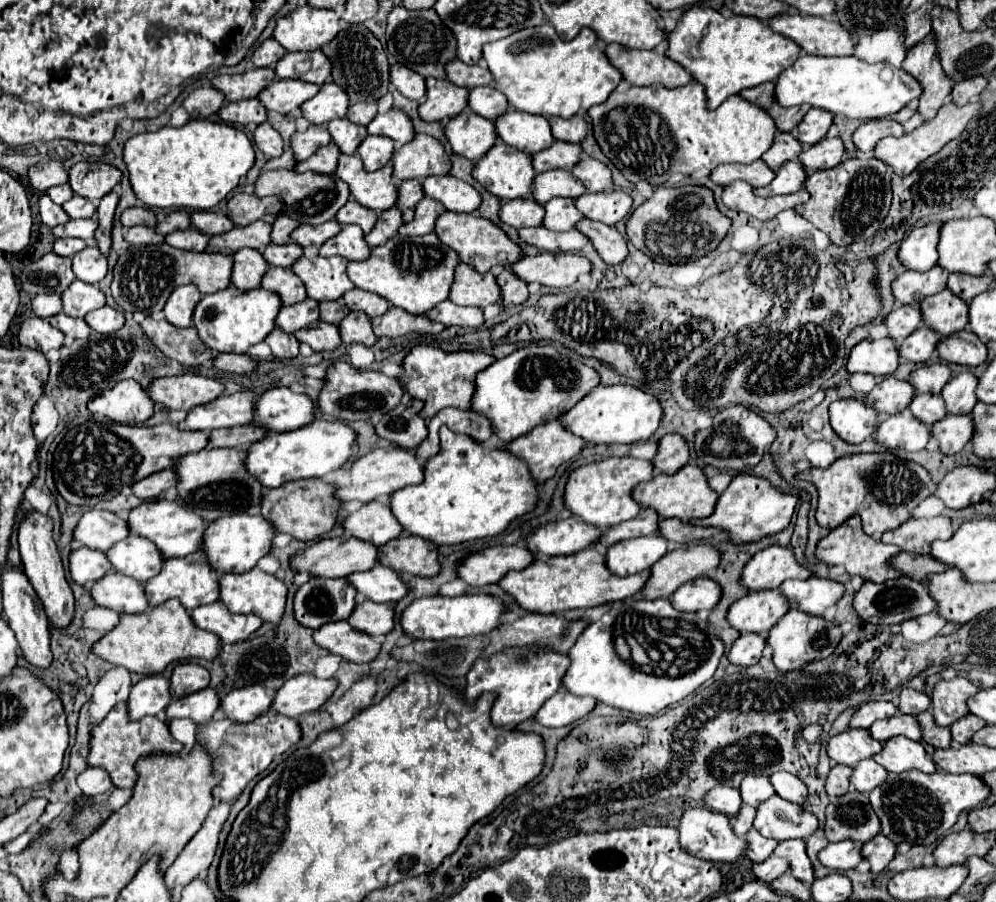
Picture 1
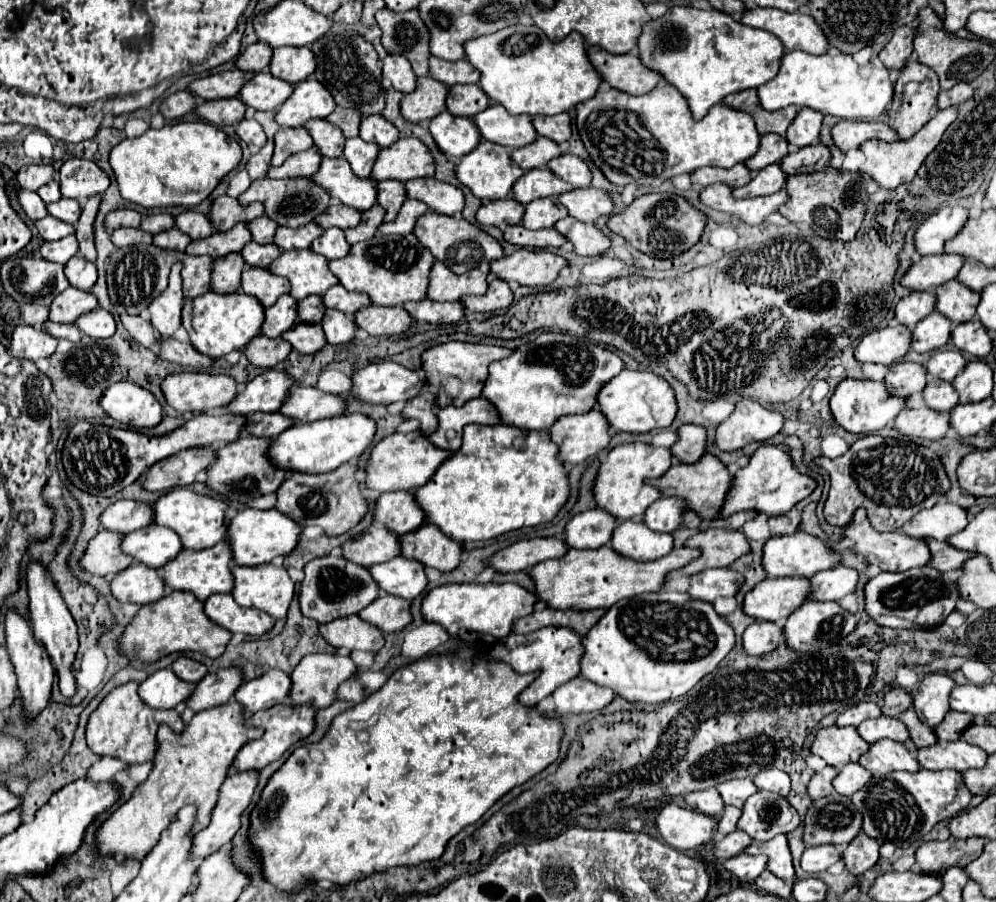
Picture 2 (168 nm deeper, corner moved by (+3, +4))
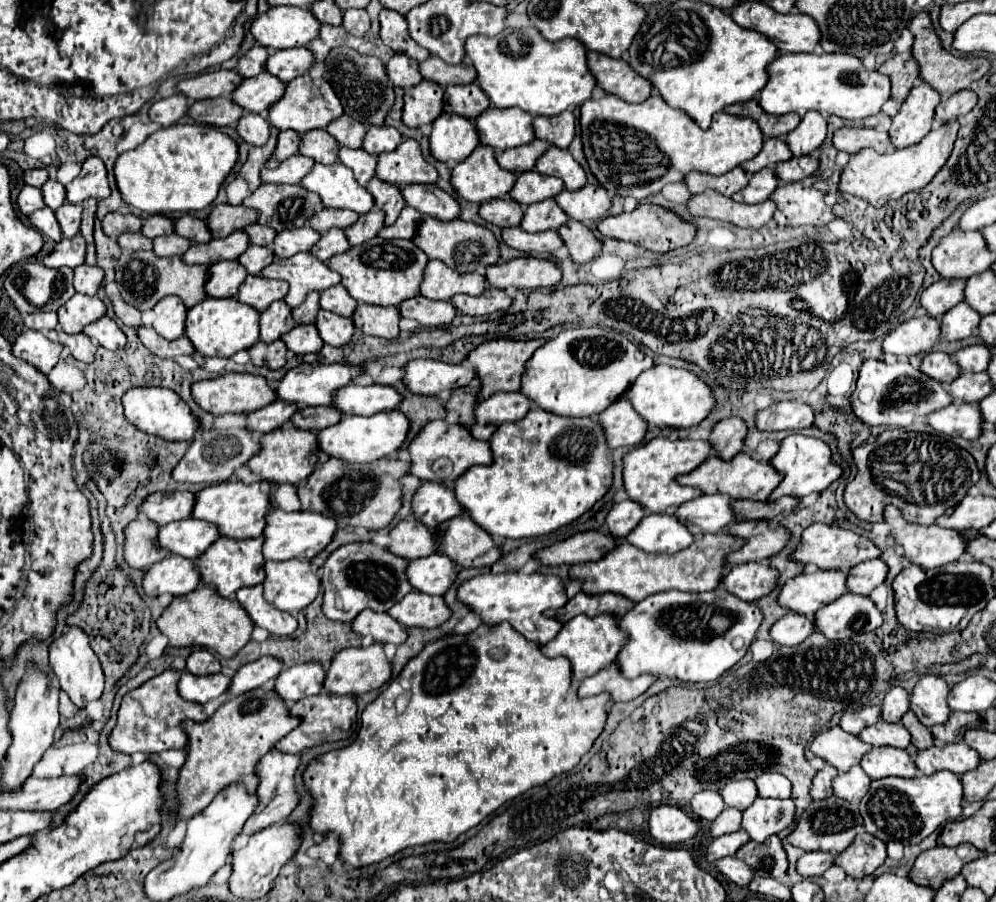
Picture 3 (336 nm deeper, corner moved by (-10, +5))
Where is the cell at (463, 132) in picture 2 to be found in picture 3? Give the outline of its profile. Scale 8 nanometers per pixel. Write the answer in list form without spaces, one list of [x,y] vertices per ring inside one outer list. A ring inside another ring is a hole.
[[[441,114],[429,134],[431,154],[449,164],[459,164],[463,158],[469,158],[479,146],[479,136],[473,124],[475,122],[469,118],[459,118],[457,114]]]

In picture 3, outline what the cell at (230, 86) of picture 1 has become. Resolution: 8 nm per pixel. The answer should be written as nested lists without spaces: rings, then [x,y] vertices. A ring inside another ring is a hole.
[[[217,70],[217,72],[205,72],[199,76],[181,80],[177,88],[191,100],[205,100],[205,98],[231,96],[233,90],[243,80],[245,78],[235,70]]]

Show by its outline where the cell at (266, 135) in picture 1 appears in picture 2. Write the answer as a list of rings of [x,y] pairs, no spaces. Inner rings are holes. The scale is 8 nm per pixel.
[[[242,119],[242,121],[236,125],[236,135],[238,135],[244,143],[248,143],[248,145],[264,147],[264,143],[266,143],[264,129],[262,129],[260,123],[254,121],[254,119]]]

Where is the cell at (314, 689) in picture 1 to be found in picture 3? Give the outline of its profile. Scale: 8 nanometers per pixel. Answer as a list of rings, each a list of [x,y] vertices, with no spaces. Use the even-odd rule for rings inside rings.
[[[371,644],[369,648],[347,648],[339,650],[331,660],[329,670],[325,672],[323,688],[339,696],[361,696],[365,692],[381,688],[391,678],[391,664],[383,654],[383,644]]]

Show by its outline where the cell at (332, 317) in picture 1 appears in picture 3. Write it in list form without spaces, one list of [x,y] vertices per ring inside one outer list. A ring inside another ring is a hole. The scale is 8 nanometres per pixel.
[[[311,292],[307,296],[307,300],[293,310],[293,320],[297,324],[313,324],[315,322],[315,312],[319,312],[319,294]]]

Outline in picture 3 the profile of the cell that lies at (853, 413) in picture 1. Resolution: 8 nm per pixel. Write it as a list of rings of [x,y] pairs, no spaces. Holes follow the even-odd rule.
[[[865,360],[859,370],[857,388],[851,394],[853,414],[863,424],[891,426],[891,428],[905,428],[917,416],[927,416],[939,408],[945,408],[951,402],[953,400],[941,382],[927,378],[925,374],[919,372],[919,368],[911,366],[909,362],[885,364],[879,360]]]

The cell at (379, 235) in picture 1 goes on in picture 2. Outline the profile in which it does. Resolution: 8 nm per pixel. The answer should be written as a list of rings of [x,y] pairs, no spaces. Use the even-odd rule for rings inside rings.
[[[374,205],[372,209],[368,211],[362,211],[362,219],[356,227],[350,227],[344,231],[346,235],[346,241],[350,245],[354,243],[360,243],[360,241],[366,241],[366,239],[372,239],[374,233],[378,231],[378,225],[382,223],[382,207]]]

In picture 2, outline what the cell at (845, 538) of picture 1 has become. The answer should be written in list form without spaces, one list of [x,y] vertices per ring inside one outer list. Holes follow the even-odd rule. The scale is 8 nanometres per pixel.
[[[856,509],[852,523],[846,527],[846,537],[856,541],[856,551],[866,555],[866,561],[872,565],[878,565],[882,571],[906,571],[912,567],[924,567],[930,561],[930,549],[924,539],[908,537],[900,531],[894,533],[880,533],[876,531],[866,515],[866,509]]]

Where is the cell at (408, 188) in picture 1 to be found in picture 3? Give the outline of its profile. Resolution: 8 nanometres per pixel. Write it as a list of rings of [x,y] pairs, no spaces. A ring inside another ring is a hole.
[[[373,178],[369,182],[369,192],[375,198],[375,206],[385,210],[385,226],[391,226],[397,220],[397,216],[401,214],[401,210],[405,208],[401,188],[381,182],[379,178]]]

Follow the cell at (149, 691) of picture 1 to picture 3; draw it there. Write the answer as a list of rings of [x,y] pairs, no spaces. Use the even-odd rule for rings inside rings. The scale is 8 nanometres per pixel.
[[[185,670],[177,682],[177,690],[185,700],[205,704],[207,700],[221,696],[227,690],[229,682],[231,678],[221,672],[213,676],[193,676]]]

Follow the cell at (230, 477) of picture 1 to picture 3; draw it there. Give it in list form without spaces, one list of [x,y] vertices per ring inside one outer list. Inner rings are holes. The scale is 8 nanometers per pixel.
[[[277,428],[273,432],[267,432],[259,438],[261,450],[255,454],[247,466],[251,472],[259,474],[261,480],[271,484],[293,484],[297,486],[301,480],[305,480],[317,466],[317,438],[313,432],[297,430],[297,428]]]

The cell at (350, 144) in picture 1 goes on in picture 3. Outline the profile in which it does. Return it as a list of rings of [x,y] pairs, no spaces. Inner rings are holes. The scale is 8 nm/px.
[[[309,130],[301,138],[299,154],[311,156],[321,164],[333,164],[339,156],[339,142],[327,130]]]

